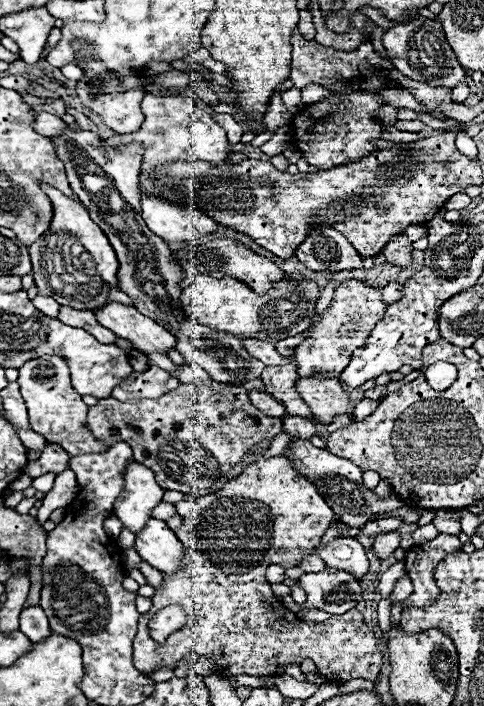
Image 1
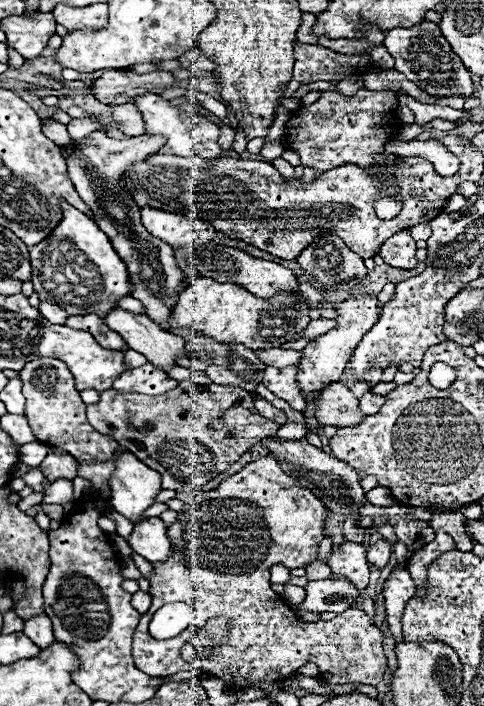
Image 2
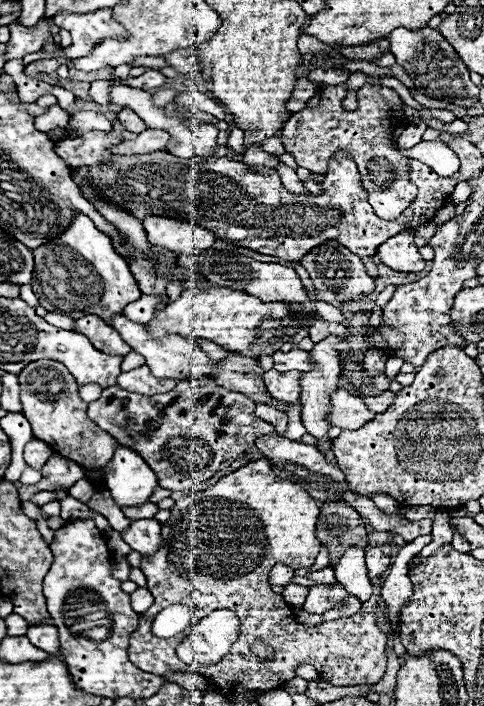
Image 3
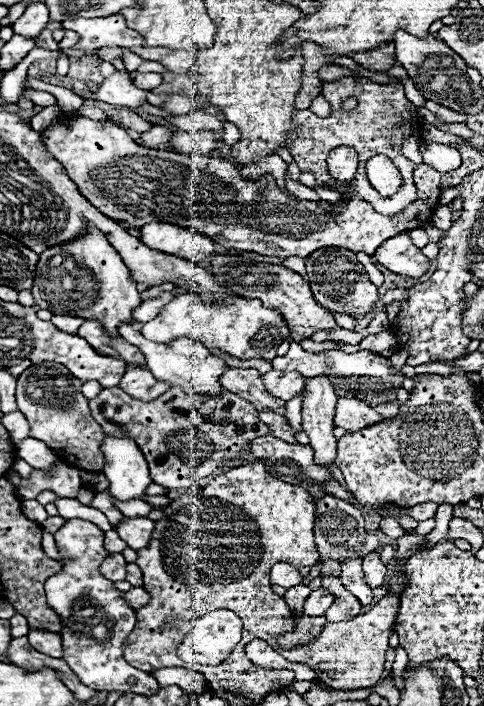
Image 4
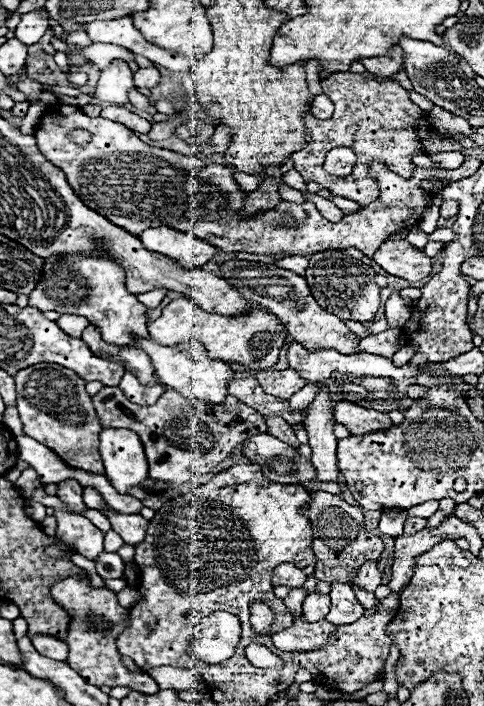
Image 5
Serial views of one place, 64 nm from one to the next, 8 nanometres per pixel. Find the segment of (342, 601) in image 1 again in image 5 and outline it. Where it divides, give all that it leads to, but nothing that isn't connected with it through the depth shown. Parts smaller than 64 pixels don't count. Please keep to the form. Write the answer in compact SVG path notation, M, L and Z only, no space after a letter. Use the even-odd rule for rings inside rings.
M314 592L302 604L302 618L306 622L318 622L318 620L326 618L328 610L330 610L330 598Z

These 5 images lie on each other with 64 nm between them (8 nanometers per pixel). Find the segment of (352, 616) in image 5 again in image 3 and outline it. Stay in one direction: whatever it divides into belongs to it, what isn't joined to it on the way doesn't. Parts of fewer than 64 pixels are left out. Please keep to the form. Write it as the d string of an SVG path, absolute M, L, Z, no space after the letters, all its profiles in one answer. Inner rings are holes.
M322 568L322 570L314 572L314 574L308 574L308 578L310 578L310 580L316 580L316 582L320 582L320 584L338 584L332 568ZM348 596L346 600L342 600L342 606L338 606L338 608L332 608L332 610L328 610L328 612L324 613L324 620L338 620L338 618L348 618L348 616L352 616L352 614L356 614L356 612L360 612L360 600L358 598L354 598L354 596Z

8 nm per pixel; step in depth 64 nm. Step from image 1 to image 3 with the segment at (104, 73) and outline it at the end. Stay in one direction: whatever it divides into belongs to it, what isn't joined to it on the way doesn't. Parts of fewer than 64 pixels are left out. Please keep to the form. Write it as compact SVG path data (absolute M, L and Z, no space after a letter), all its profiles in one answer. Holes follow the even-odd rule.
M124 108L122 112L118 112L118 120L120 120L120 124L122 124L126 130L130 130L130 132L134 132L134 134L140 134L142 130L148 128L148 126L142 122L142 118L138 118L138 114L134 114L134 112L128 110L128 108Z

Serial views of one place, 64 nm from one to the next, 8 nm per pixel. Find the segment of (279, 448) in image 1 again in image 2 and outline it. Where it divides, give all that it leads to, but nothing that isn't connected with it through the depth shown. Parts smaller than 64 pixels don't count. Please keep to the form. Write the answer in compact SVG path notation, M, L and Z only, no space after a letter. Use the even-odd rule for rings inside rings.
M286 424L286 426L282 426L280 430L278 430L278 438L284 438L284 440L300 440L300 438L304 438L306 436L306 428L302 426L302 424Z

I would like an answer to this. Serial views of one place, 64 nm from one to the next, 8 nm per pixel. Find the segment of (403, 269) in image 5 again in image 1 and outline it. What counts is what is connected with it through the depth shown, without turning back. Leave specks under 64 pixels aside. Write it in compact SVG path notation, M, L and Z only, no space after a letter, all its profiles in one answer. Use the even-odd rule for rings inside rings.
M396 234L386 242L382 254L394 266L408 266L412 262L412 250L412 242L404 234Z

